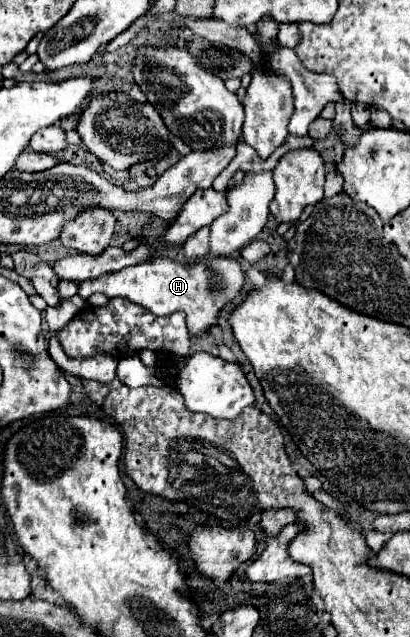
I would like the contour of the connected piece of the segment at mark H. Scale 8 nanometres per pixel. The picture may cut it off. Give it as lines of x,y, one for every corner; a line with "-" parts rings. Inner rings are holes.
209,256
209,264
205,260
197,260
193,264
181,264
169,258
155,258
151,262
135,264
123,268
121,272
113,272
109,276
101,276
97,280
85,280
79,286
79,296
87,300
95,292
103,292
109,298
123,296
135,304
145,306
153,314
173,314
177,310
185,312
185,322
189,334
193,338
201,338
209,332
211,326
217,326
219,312
225,304
235,300
235,296
243,290
245,274
235,258
229,256

